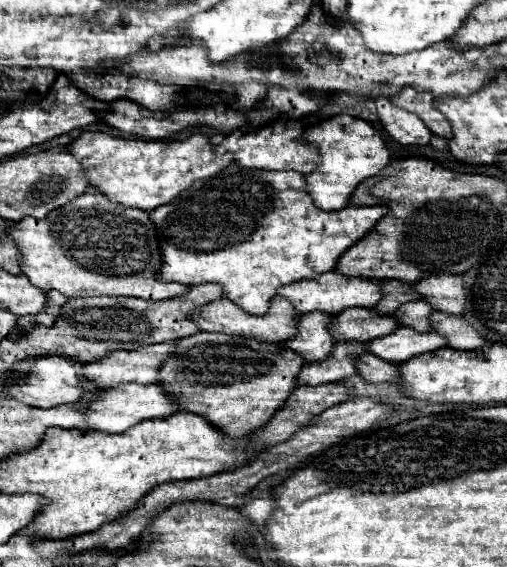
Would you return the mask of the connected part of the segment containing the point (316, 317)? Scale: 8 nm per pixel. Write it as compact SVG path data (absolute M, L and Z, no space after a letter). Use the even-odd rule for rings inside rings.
M320 311L306 313L298 321L296 335L286 343L278 343L278 347L290 347L290 351L298 351L298 355L306 355L308 363L326 359L334 345L334 339L328 333L330 321L332 315Z

